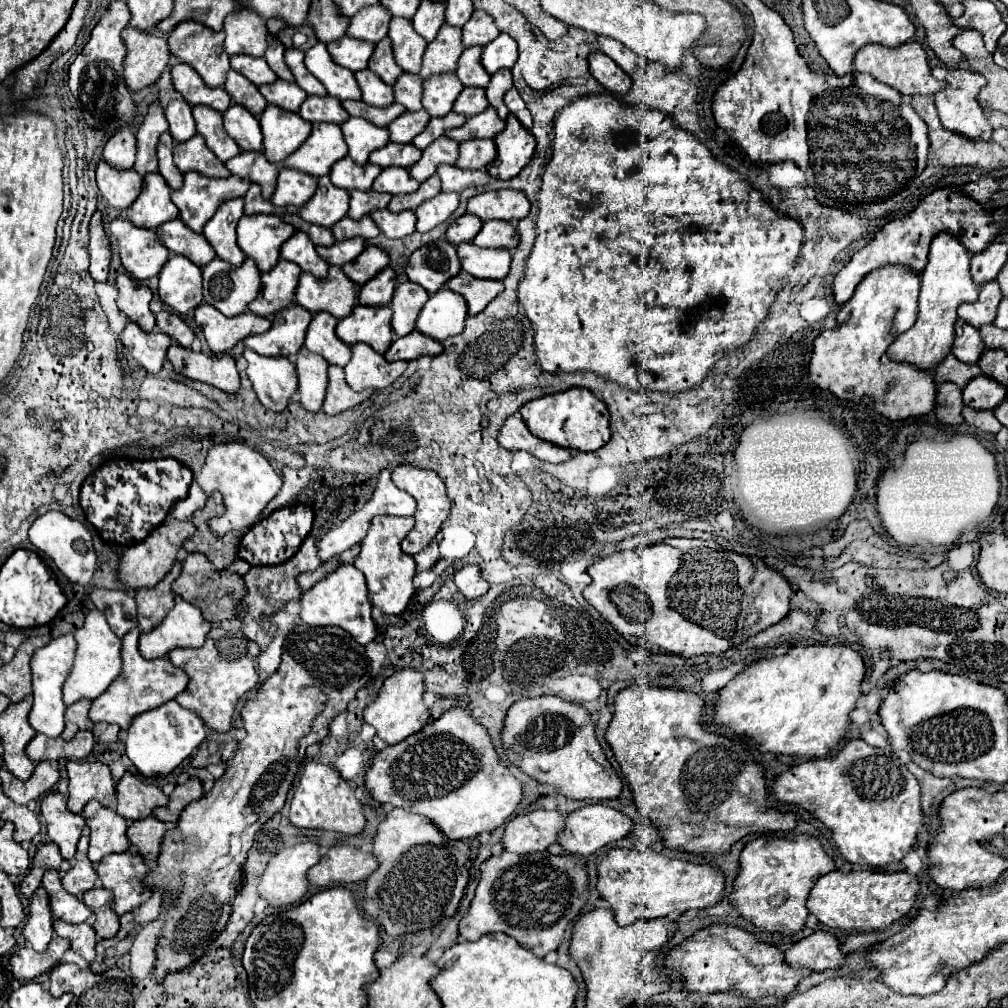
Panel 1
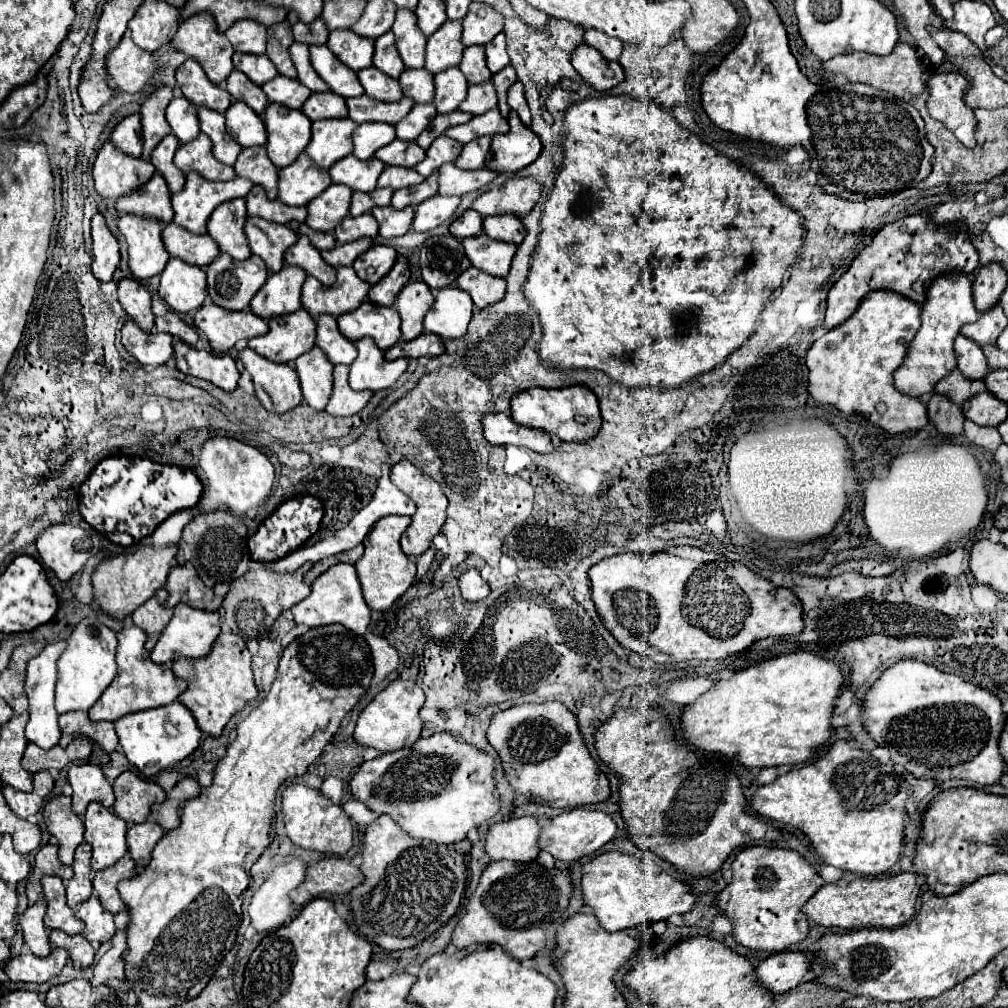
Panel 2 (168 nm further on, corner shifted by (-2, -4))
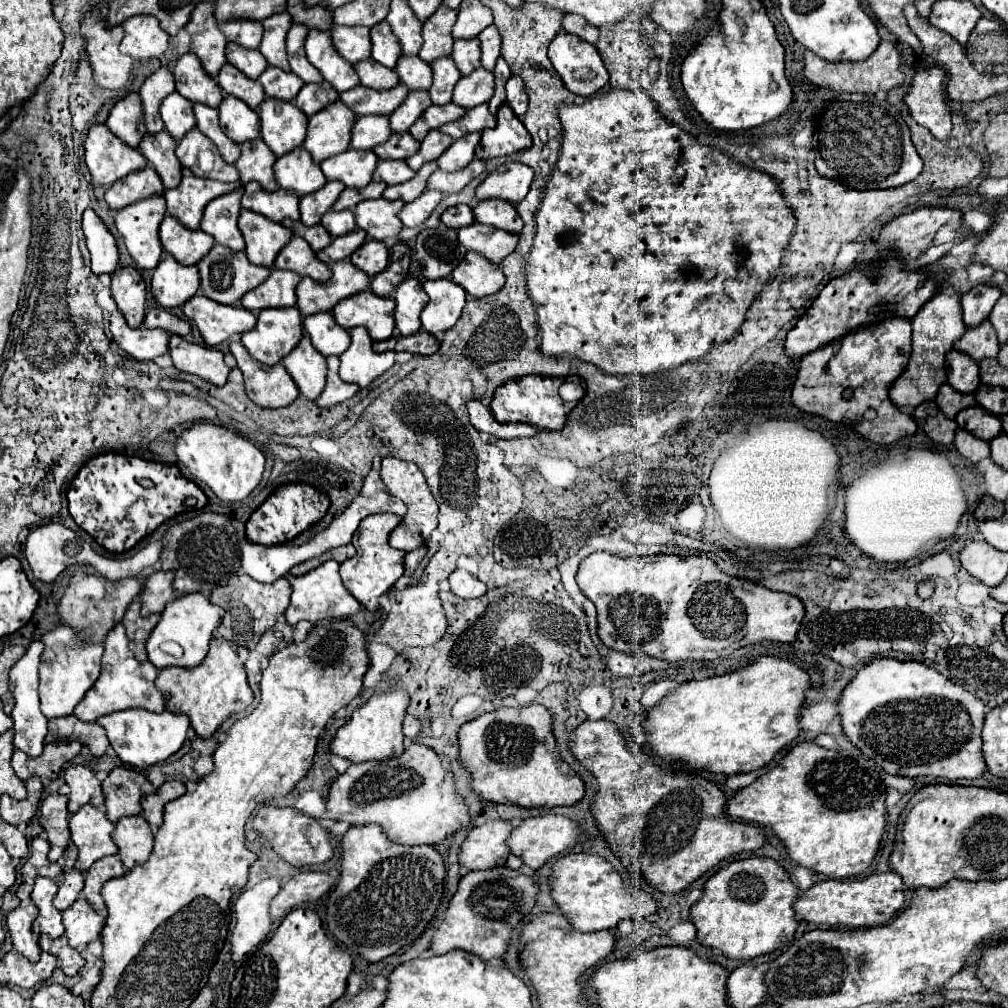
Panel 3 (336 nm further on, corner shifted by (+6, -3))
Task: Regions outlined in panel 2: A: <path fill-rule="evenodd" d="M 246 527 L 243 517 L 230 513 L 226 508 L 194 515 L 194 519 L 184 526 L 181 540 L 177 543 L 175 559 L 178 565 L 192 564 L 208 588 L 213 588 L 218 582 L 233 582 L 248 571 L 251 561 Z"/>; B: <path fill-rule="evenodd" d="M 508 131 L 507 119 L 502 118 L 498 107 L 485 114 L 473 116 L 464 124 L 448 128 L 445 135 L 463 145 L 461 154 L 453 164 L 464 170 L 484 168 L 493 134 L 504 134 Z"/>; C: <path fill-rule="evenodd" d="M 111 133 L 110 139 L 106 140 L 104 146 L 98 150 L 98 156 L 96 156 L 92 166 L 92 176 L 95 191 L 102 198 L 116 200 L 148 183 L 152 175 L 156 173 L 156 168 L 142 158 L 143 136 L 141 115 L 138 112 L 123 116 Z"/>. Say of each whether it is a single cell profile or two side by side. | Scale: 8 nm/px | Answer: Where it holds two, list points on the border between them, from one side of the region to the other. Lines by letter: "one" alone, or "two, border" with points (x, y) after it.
A: one
B: two, border (491, 137), (488, 134), (484, 134), (462, 144)
C: two, border (110, 139), (116, 147), (127, 154), (141, 157)

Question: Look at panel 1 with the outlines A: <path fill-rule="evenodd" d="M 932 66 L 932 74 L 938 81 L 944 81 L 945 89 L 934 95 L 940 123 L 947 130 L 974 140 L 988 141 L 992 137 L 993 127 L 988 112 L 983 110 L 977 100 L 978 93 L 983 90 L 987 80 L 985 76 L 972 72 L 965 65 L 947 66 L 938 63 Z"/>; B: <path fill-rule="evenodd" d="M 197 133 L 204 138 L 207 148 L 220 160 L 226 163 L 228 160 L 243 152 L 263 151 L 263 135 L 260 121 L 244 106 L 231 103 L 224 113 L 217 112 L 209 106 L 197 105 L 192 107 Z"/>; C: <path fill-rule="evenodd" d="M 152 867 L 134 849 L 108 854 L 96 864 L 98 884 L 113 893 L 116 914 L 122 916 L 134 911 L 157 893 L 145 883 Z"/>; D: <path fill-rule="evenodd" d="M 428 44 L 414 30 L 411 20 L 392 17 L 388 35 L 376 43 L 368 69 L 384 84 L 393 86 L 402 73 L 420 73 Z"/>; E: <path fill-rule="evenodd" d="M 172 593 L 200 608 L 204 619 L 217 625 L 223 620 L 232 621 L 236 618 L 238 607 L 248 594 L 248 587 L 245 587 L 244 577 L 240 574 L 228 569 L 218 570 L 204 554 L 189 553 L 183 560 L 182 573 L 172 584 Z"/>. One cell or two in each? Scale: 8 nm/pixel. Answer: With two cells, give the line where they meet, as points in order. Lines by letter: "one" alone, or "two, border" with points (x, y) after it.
A: one
B: two, border (223, 113), (223, 128), (241, 150)
C: one
D: two, border (388, 36), (395, 63), (403, 72)
E: one

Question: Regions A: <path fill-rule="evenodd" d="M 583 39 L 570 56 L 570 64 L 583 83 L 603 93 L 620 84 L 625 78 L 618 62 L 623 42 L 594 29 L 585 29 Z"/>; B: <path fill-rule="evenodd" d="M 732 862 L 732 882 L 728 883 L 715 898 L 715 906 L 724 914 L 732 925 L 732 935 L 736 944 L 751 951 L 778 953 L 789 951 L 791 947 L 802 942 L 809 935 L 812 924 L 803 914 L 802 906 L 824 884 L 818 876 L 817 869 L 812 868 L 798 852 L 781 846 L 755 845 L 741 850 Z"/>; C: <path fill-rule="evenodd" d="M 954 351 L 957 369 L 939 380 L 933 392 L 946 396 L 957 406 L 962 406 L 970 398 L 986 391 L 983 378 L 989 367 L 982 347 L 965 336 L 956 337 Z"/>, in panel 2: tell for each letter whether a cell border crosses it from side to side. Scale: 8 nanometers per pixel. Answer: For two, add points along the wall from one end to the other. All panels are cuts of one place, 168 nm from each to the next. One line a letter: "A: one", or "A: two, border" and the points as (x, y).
A: two, border (584, 43), (595, 47), (607, 59), (617, 61)
B: one
C: two, border (956, 369), (969, 379), (982, 379)

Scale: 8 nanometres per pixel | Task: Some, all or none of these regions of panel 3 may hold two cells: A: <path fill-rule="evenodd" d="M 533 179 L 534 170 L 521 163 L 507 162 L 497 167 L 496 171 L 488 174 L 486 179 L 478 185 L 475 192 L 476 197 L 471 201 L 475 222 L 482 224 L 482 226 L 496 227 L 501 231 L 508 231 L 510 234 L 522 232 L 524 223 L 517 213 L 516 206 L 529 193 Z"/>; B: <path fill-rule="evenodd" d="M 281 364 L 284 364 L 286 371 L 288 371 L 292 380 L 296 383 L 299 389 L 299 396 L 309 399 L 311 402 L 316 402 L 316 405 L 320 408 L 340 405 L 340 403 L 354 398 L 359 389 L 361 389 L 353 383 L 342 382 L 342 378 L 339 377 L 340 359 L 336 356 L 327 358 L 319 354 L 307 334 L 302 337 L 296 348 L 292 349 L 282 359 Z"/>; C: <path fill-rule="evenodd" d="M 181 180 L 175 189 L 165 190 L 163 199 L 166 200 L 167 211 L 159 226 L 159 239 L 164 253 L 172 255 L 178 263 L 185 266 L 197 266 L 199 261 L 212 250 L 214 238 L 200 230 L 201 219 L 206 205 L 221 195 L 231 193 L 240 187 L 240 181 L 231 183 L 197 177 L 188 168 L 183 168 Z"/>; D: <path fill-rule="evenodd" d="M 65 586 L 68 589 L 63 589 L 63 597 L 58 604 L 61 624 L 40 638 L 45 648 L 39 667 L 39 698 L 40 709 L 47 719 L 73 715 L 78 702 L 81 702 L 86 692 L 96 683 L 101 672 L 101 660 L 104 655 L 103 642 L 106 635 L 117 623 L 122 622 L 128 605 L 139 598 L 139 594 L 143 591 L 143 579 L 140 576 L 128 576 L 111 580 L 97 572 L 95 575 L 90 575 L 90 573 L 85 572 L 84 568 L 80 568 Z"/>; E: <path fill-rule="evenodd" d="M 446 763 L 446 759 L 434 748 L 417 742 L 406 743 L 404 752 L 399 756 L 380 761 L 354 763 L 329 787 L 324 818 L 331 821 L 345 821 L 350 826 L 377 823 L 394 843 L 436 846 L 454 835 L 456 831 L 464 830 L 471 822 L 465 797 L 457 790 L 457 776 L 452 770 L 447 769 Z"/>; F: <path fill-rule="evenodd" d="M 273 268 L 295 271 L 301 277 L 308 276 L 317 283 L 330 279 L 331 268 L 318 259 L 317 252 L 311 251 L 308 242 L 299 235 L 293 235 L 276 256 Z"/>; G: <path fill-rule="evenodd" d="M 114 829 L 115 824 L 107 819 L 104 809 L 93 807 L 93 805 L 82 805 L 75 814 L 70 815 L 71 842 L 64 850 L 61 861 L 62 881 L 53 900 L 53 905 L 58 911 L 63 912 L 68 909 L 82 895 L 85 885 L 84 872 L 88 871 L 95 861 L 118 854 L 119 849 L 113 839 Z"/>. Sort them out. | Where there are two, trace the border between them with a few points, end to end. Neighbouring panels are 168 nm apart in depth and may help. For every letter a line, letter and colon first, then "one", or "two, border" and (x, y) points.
A: two, border (473, 206), (484, 199), (492, 198), (499, 198), (515, 206)
B: two, border (327, 358), (325, 385), (315, 399), (316, 401)
C: two, border (165, 216), (173, 216), (184, 226), (192, 230), (199, 230)
D: two, border (61, 624), (65, 623), (73, 626), (79, 635), (87, 641), (102, 642)
E: one
F: one
G: two, border (72, 841), (72, 844), (77, 849), (74, 865), (83, 873)

